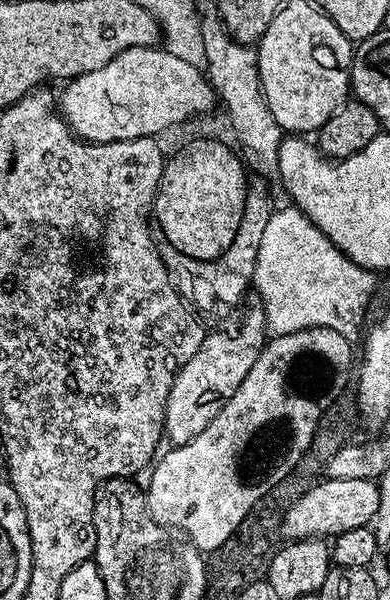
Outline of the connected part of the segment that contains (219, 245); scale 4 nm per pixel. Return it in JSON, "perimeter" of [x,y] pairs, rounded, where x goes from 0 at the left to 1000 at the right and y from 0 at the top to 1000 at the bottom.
{"perimeter":[[[574,232],[490,237],[423,268],[423,282],[403,312],[403,328],[392,332],[390,358],[397,373],[413,378],[418,392],[433,398],[433,413],[446,420],[479,423],[500,437],[533,437],[562,430],[603,403],[613,370],[623,363],[628,318],[638,308],[633,280],[621,262],[582,243]]]}

